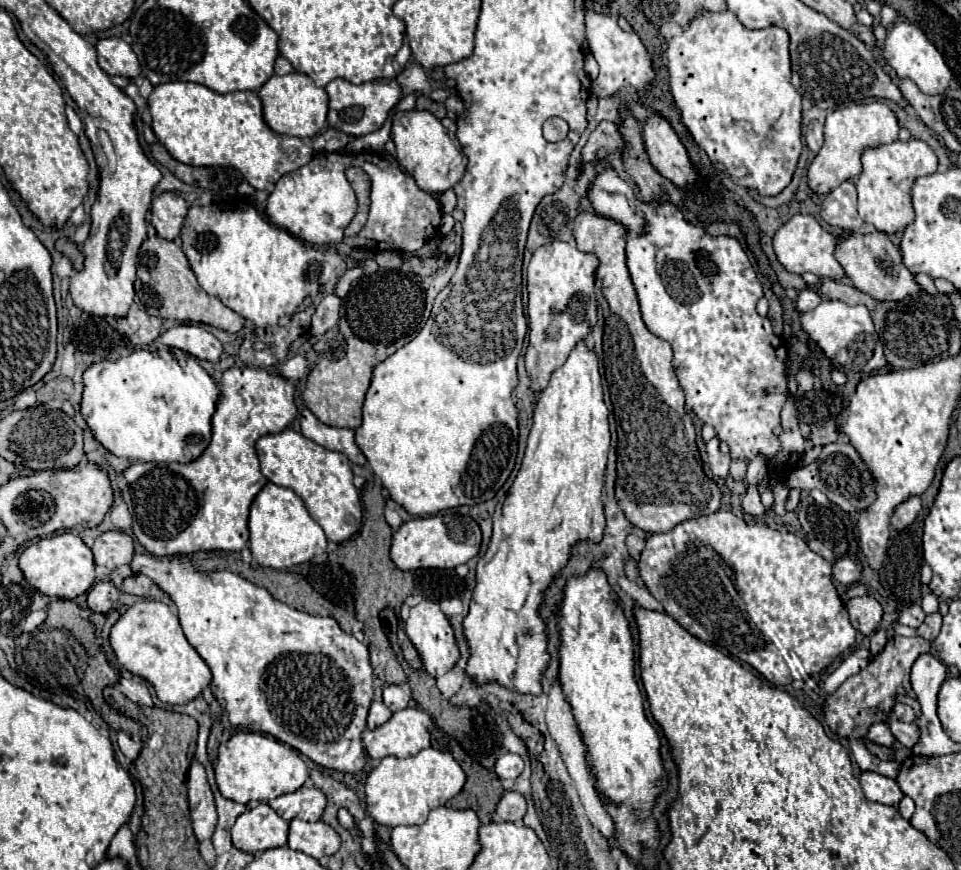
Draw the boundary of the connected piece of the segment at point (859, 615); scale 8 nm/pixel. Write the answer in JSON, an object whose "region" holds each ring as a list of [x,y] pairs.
{"region":[[[865,595],[865,597],[851,599],[845,607],[849,611],[849,619],[851,619],[851,625],[855,627],[855,631],[859,631],[863,635],[873,635],[877,631],[877,627],[881,623],[881,615],[883,615],[879,601]]]}

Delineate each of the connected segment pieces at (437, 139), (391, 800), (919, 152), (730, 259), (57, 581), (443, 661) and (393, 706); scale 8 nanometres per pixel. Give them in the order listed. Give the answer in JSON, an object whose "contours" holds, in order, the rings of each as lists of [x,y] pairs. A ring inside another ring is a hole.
{"contours":[[[[409,111],[409,113],[397,113],[393,121],[393,133],[391,133],[395,147],[397,147],[397,161],[405,171],[411,171],[417,187],[421,191],[427,191],[431,195],[443,195],[447,189],[453,189],[463,175],[467,173],[467,161],[465,155],[459,151],[455,141],[449,137],[447,129],[429,113],[429,111]]],[[[429,747],[407,759],[389,755],[369,773],[365,781],[367,813],[373,817],[375,823],[387,827],[421,825],[431,809],[445,805],[463,789],[463,785],[465,771],[449,751]]],[[[911,137],[907,141],[897,139],[889,145],[867,147],[863,151],[861,161],[863,161],[863,171],[857,179],[861,219],[887,235],[905,229],[907,223],[911,223],[911,219],[915,217],[909,195],[911,183],[921,175],[931,175],[937,171],[935,151],[925,141]]],[[[607,165],[607,169],[593,181],[593,185],[591,185],[589,193],[587,193],[587,199],[591,201],[591,207],[593,207],[599,215],[607,215],[607,217],[611,217],[611,219],[623,223],[623,225],[627,227],[627,231],[629,231],[627,249],[625,249],[625,251],[627,251],[627,267],[629,267],[629,273],[631,273],[631,279],[633,279],[633,285],[635,285],[637,297],[639,297],[643,321],[645,321],[647,329],[649,329],[653,335],[661,337],[663,341],[667,341],[667,343],[671,345],[671,349],[673,349],[673,367],[675,367],[675,373],[677,373],[679,383],[681,387],[683,387],[687,409],[691,409],[691,411],[701,419],[703,425],[711,425],[711,427],[715,429],[715,437],[717,437],[717,439],[727,441],[727,445],[731,447],[731,453],[729,453],[731,459],[741,459],[741,461],[745,461],[745,463],[751,463],[757,455],[763,455],[765,461],[771,461],[777,453],[783,451],[781,441],[779,441],[779,437],[773,433],[773,429],[781,425],[781,417],[779,417],[779,415],[781,415],[781,409],[783,409],[783,405],[785,405],[785,401],[787,401],[787,367],[785,367],[787,349],[785,349],[783,341],[773,333],[771,321],[769,321],[767,317],[759,317],[757,311],[755,311],[757,301],[763,297],[763,287],[761,287],[761,283],[759,283],[759,279],[757,279],[757,275],[755,275],[755,271],[753,271],[753,267],[751,267],[751,263],[749,263],[745,251],[743,251],[743,247],[741,247],[735,239],[731,239],[731,237],[711,237],[711,235],[707,235],[707,233],[703,231],[703,227],[689,223],[689,221],[683,217],[683,213],[681,213],[675,205],[671,205],[671,203],[651,203],[651,205],[649,205],[649,203],[641,203],[641,201],[635,197],[633,189],[631,189],[621,177],[617,177],[617,173],[613,171],[613,167],[609,167],[609,165]],[[699,249],[703,249],[703,251],[707,253],[707,257],[719,267],[719,275],[715,275],[713,279],[703,277],[701,271],[699,271],[699,267],[697,267],[697,263],[695,263],[695,253],[697,253]]],[[[59,533],[59,535],[39,539],[37,543],[31,543],[21,553],[19,567],[31,587],[35,587],[37,591],[51,595],[51,597],[75,599],[75,597],[87,593],[95,583],[93,553],[83,543],[83,539],[73,533]]],[[[425,599],[425,601],[421,601],[419,605],[415,605],[413,611],[411,611],[411,617],[405,621],[405,631],[407,631],[409,639],[411,639],[411,643],[415,645],[415,649],[419,651],[427,673],[439,677],[439,675],[443,675],[445,671],[453,669],[455,663],[459,661],[461,653],[459,653],[459,645],[457,645],[453,627],[451,627],[447,615],[441,611],[439,603]]],[[[385,685],[383,687],[383,703],[391,709],[391,711],[401,711],[409,705],[411,701],[411,693],[407,693],[403,687],[399,685]]]]}

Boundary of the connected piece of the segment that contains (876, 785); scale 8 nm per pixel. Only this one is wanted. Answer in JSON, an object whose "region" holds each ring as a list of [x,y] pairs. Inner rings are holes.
{"region":[[[865,771],[861,775],[861,787],[869,801],[877,801],[883,805],[899,805],[899,801],[903,799],[903,793],[901,793],[897,781],[883,777],[879,773]]]}

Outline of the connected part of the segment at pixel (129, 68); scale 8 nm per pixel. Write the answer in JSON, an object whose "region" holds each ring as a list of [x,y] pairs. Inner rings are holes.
{"region":[[[109,37],[109,39],[101,39],[97,43],[97,53],[99,53],[99,67],[115,77],[127,77],[127,79],[135,79],[141,73],[141,65],[137,61],[137,55],[133,53],[131,45],[127,45],[125,41],[117,39],[117,37]]]}

